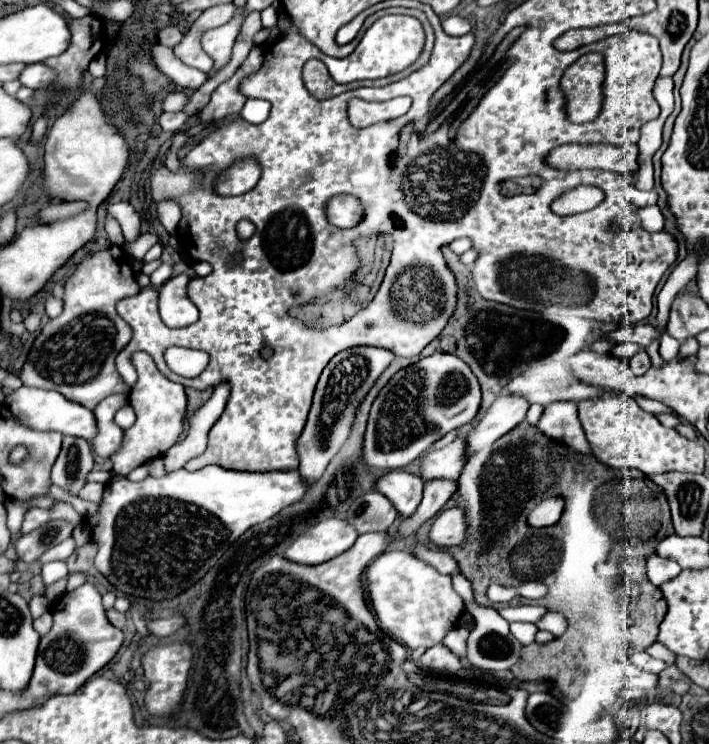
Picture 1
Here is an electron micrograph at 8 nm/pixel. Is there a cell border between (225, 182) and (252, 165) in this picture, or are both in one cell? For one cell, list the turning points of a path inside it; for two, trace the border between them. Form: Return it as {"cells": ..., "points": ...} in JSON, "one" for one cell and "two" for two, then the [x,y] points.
{"cells":"one","points":[[239,174]]}

